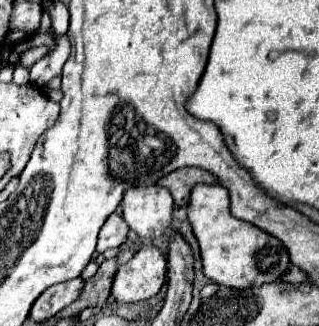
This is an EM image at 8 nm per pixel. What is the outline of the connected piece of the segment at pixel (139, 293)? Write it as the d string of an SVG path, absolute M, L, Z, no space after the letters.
M156 245L142 247L114 277L112 295L118 303L146 301L162 289L166 281L166 257Z

